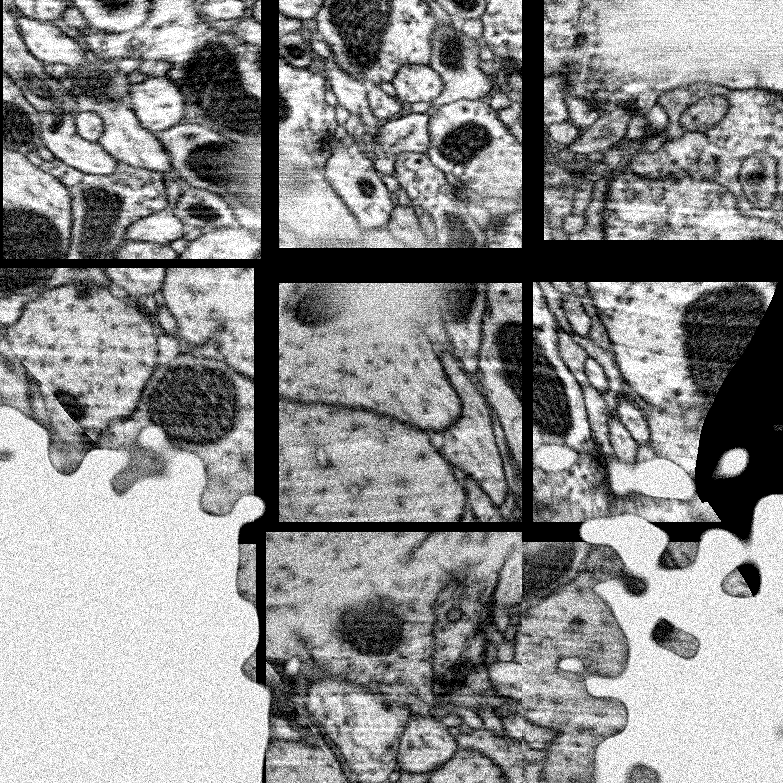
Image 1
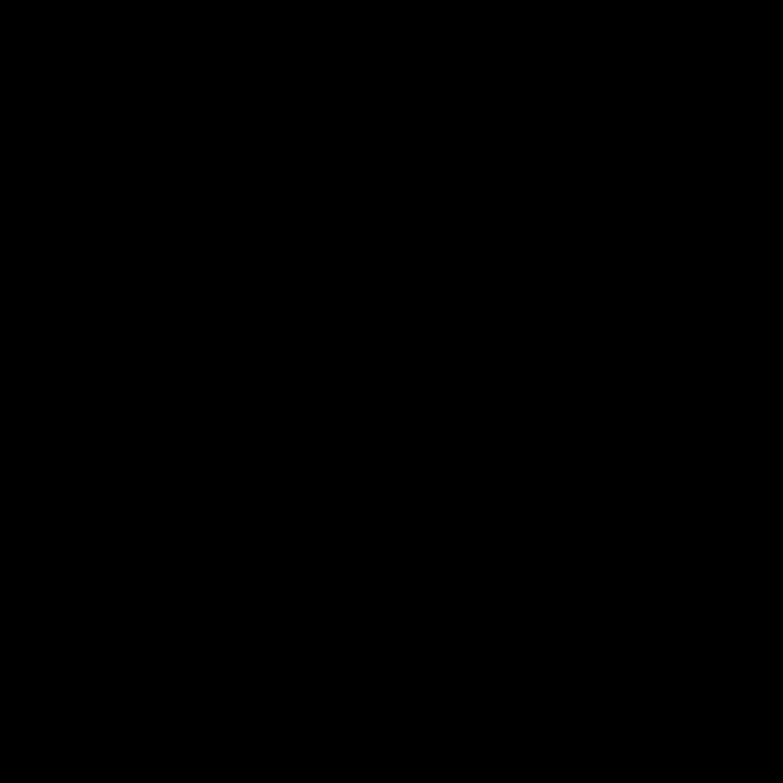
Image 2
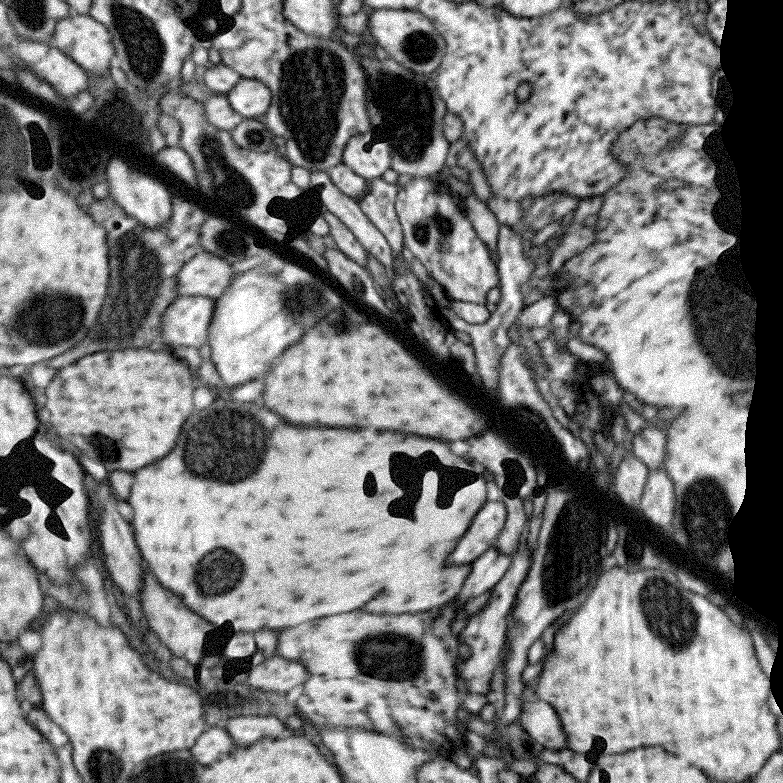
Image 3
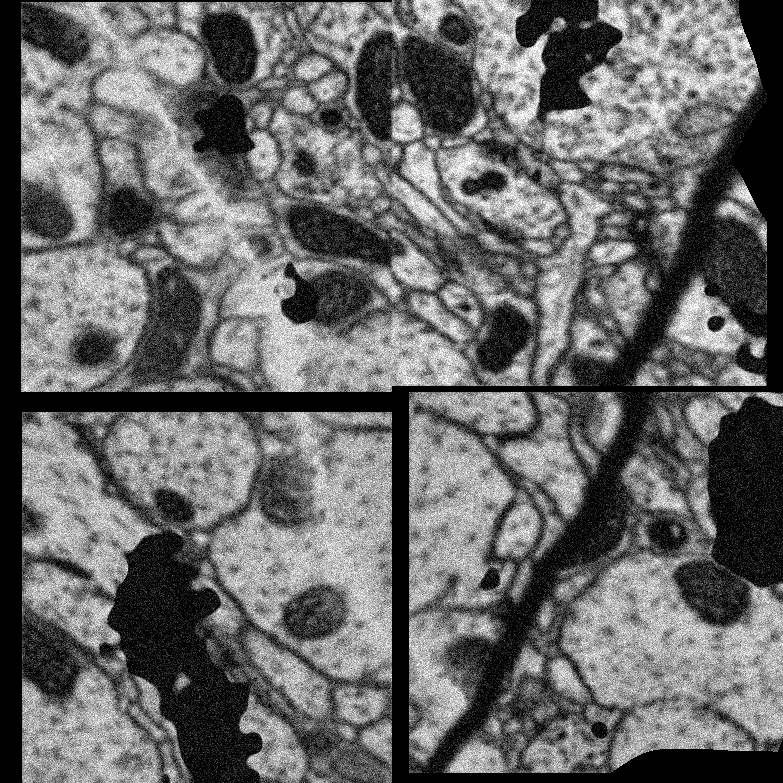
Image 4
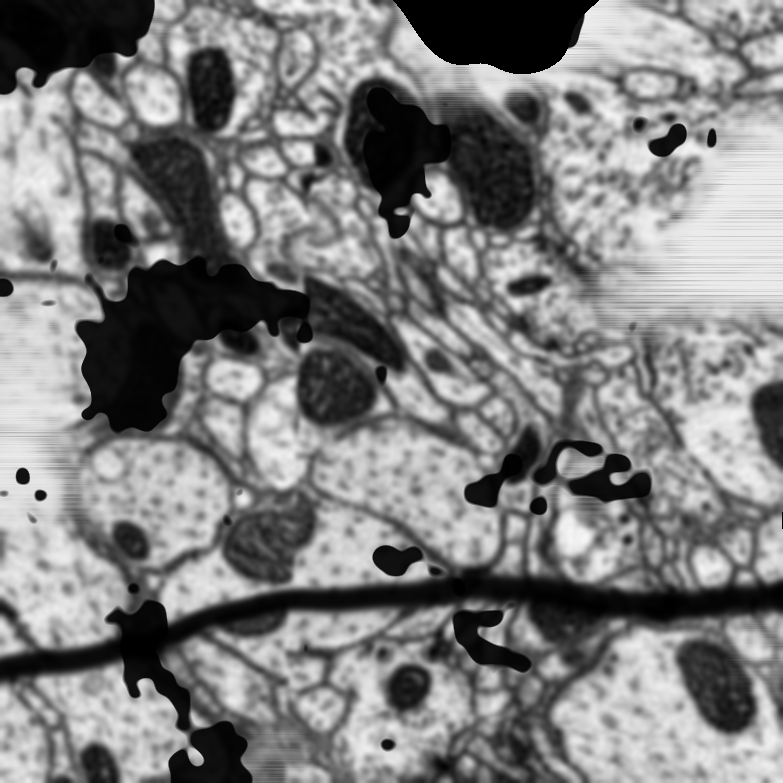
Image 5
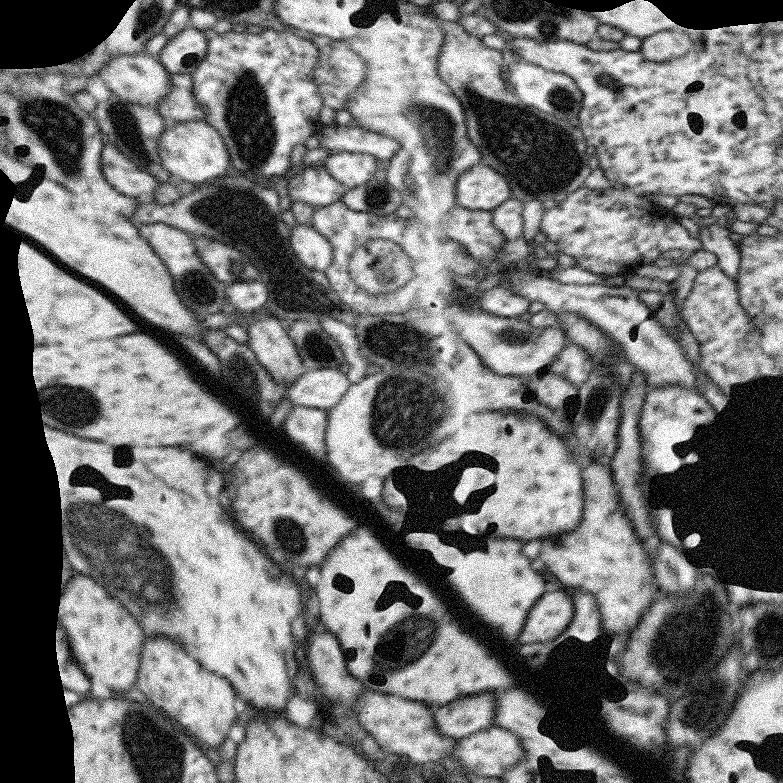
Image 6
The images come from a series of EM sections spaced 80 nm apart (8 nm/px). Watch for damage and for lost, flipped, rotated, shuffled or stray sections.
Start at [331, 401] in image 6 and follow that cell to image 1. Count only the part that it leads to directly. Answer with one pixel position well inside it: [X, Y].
[162, 228]

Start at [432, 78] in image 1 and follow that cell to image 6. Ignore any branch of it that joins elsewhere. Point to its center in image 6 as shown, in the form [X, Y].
[480, 188]

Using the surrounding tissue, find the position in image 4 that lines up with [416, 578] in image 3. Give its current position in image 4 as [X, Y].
[469, 567]

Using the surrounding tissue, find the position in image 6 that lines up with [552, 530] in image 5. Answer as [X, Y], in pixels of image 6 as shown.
[638, 460]

